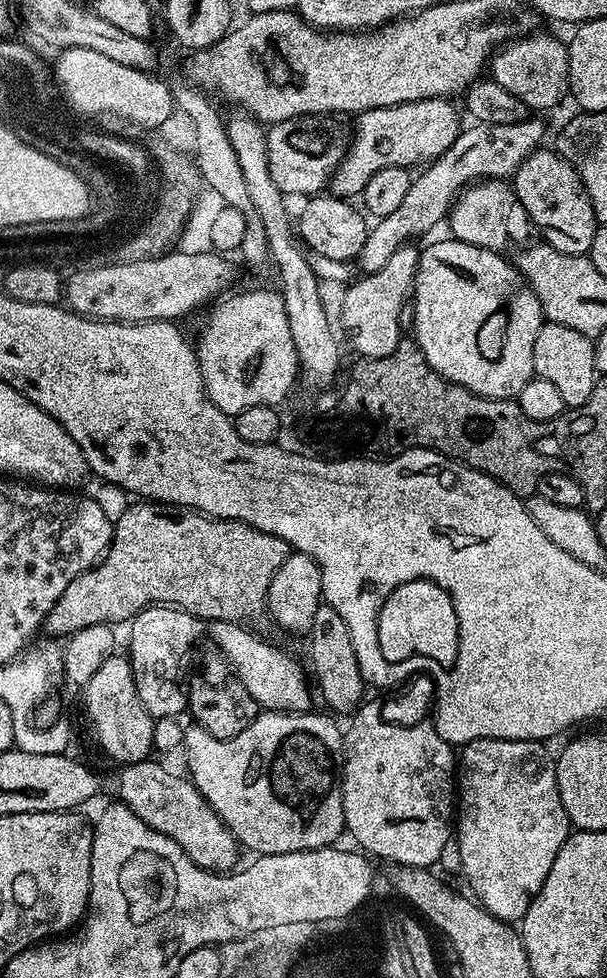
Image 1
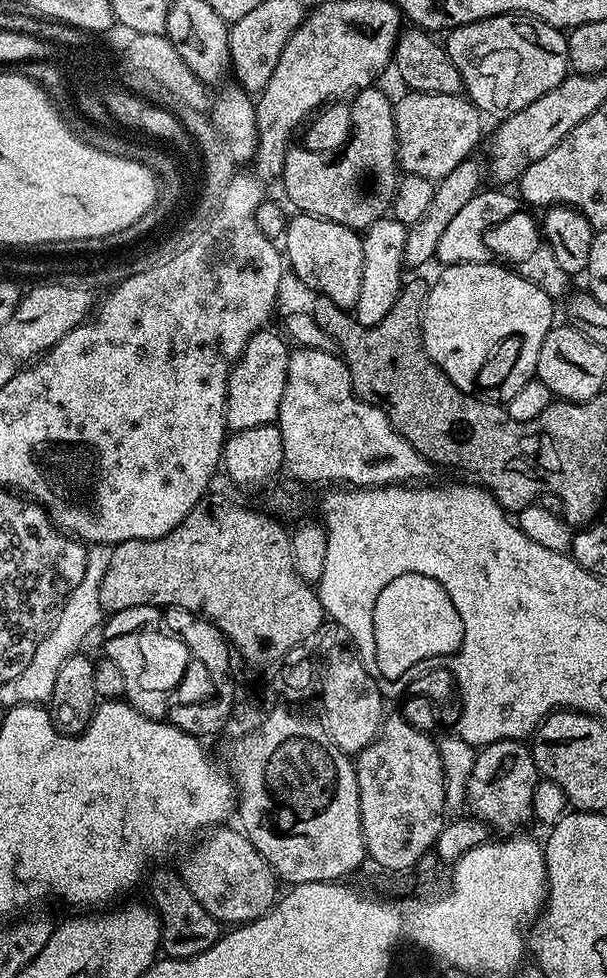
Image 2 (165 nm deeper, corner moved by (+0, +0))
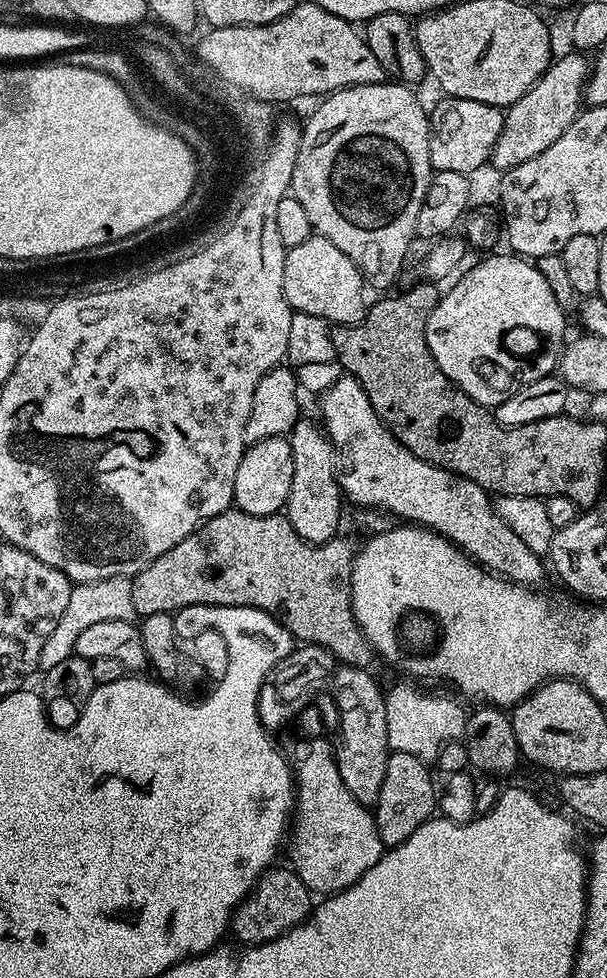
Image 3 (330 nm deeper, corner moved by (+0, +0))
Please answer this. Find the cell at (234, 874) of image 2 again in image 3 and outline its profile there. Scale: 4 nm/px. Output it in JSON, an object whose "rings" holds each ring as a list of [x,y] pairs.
{"rings":[[[273,866],[265,871],[256,887],[240,901],[239,908],[232,914],[230,932],[240,939],[237,941],[241,945],[265,944],[268,940],[284,936],[291,928],[307,920],[313,907],[313,893],[308,891],[295,870],[288,866]]]}

